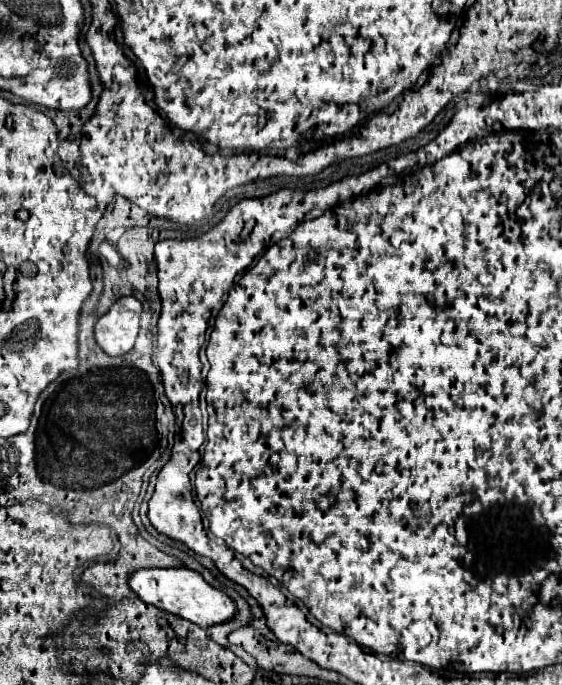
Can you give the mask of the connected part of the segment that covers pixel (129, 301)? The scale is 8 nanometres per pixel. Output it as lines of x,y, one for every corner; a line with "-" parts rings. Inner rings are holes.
133,295
117,299
111,309
95,323
93,337
107,355
123,355
131,351
139,333
139,315
143,307

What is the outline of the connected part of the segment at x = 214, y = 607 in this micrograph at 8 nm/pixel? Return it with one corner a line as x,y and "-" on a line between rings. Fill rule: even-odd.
147,567
147,569
135,569
129,575
129,587
149,605
155,605
163,611
169,611
173,615
179,615
199,627
211,627
217,623
223,623
235,615
235,603
219,589
211,587
197,571
187,567

